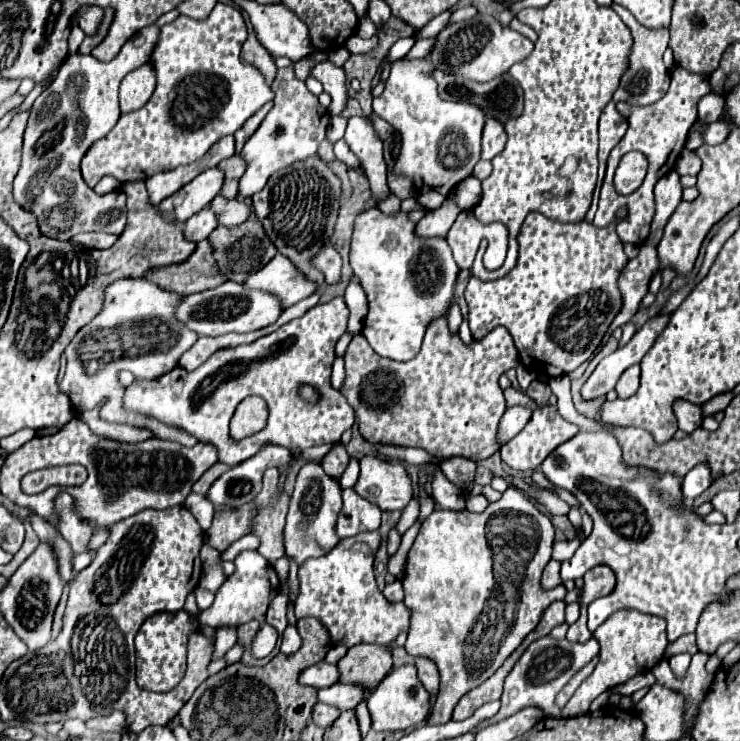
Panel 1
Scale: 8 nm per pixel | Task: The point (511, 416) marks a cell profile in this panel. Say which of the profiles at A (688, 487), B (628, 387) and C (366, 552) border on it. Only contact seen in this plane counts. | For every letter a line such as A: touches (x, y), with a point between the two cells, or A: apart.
A: apart
B: apart
C: apart

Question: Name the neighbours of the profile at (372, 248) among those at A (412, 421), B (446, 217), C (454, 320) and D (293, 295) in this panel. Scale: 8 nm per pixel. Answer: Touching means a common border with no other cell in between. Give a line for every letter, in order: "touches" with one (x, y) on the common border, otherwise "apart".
A: touches (396, 359)
B: touches (424, 237)
C: touches (448, 307)
D: apart

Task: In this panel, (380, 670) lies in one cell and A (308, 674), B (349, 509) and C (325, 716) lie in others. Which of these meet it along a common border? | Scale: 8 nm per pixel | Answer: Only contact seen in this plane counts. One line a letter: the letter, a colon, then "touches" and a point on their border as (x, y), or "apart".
A: touches (337, 672)
B: apart
C: apart

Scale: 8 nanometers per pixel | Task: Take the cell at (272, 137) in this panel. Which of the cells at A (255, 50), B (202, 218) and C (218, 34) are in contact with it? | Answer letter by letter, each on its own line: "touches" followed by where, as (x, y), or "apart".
A: touches (274, 77)
B: apart
C: touches (272, 92)

